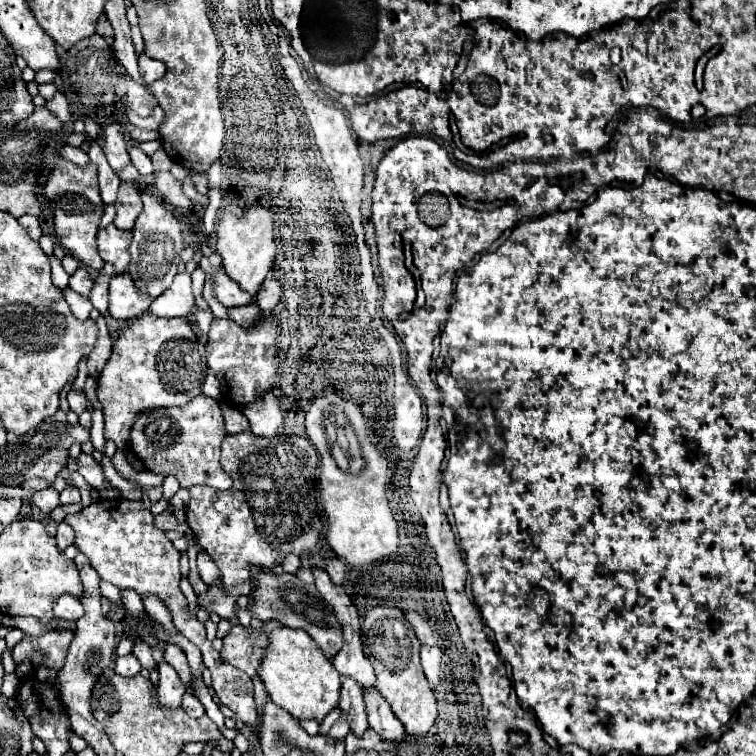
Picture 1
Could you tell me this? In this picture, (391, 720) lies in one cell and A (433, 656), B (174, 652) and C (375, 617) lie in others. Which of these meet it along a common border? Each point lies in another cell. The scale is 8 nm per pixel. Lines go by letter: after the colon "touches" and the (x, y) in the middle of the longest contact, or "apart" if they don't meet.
A: apart
B: apart
C: touches (392, 710)

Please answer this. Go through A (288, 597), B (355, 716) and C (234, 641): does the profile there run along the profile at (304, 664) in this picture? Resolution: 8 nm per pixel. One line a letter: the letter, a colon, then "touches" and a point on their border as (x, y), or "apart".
A: touches (310, 637)
B: touches (339, 691)
C: touches (265, 648)

